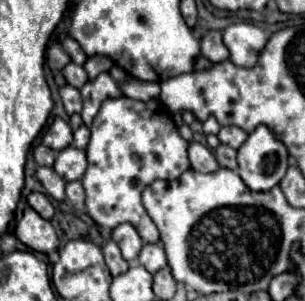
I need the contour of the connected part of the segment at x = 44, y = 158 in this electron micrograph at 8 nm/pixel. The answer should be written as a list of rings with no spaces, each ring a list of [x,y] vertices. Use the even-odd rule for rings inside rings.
[[[40,144],[34,148],[34,158],[36,158],[38,166],[52,166],[56,160],[56,152],[52,148],[46,148]]]

